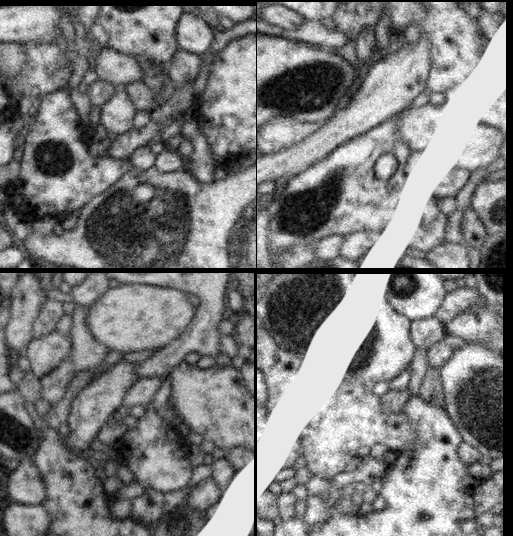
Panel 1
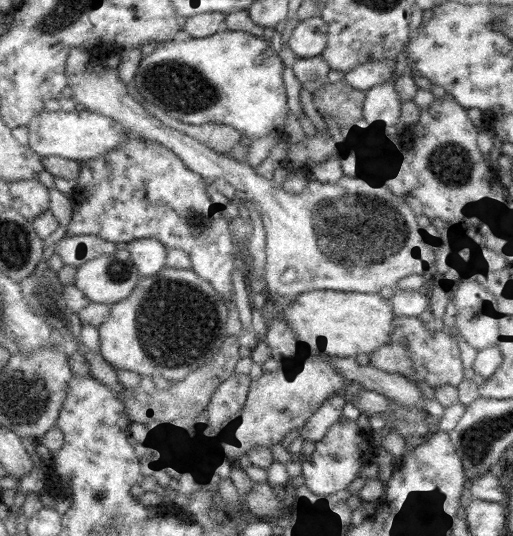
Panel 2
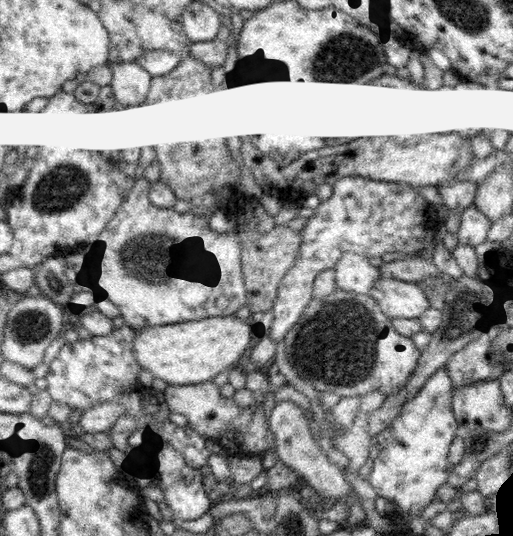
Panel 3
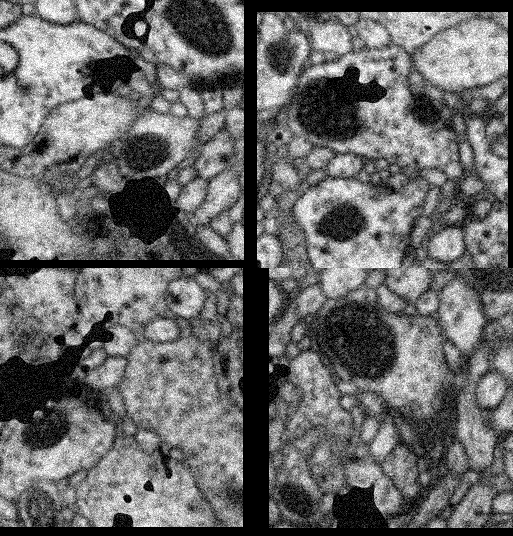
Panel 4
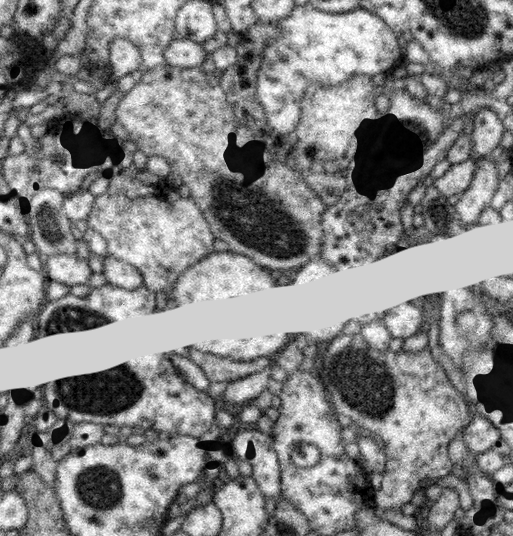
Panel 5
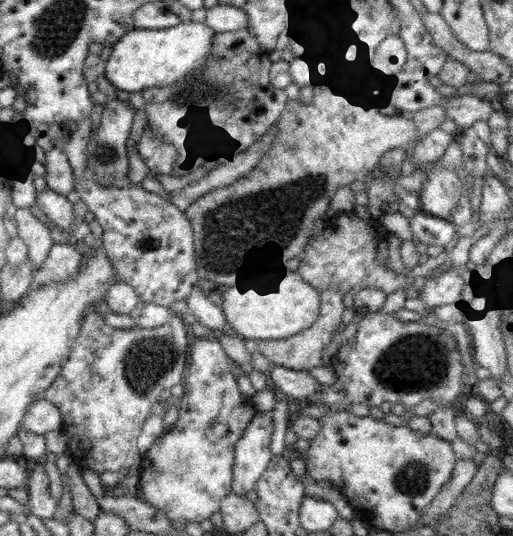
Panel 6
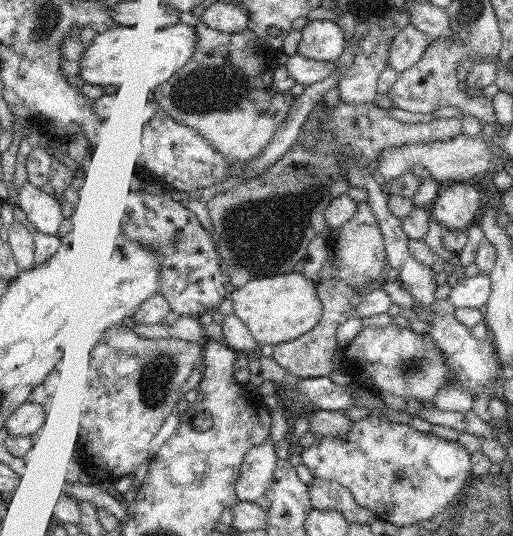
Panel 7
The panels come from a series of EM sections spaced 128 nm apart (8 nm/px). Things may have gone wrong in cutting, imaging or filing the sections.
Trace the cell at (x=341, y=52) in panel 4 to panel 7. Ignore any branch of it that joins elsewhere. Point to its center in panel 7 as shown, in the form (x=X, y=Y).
(x=474, y=293)

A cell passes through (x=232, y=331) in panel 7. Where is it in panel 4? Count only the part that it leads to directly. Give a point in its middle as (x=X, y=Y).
(x=348, y=273)

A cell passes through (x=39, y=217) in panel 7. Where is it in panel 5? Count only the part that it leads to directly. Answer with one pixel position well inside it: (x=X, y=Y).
(x=456, y=179)

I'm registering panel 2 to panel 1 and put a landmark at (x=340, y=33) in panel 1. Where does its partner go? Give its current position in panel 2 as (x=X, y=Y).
(x=156, y=36)

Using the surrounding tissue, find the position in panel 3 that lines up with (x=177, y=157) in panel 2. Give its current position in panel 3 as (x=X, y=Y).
(x=335, y=181)

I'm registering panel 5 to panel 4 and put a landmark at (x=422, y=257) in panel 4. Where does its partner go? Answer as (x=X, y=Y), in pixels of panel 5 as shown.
(x=175, y=527)

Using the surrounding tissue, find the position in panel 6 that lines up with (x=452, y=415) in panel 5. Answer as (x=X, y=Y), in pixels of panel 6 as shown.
(x=67, y=390)

